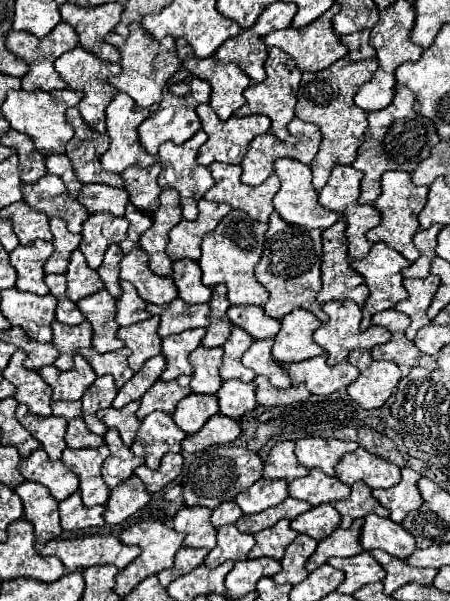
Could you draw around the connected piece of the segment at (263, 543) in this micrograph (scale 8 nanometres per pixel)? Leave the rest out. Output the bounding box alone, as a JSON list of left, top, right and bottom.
[249,519,297,561]

